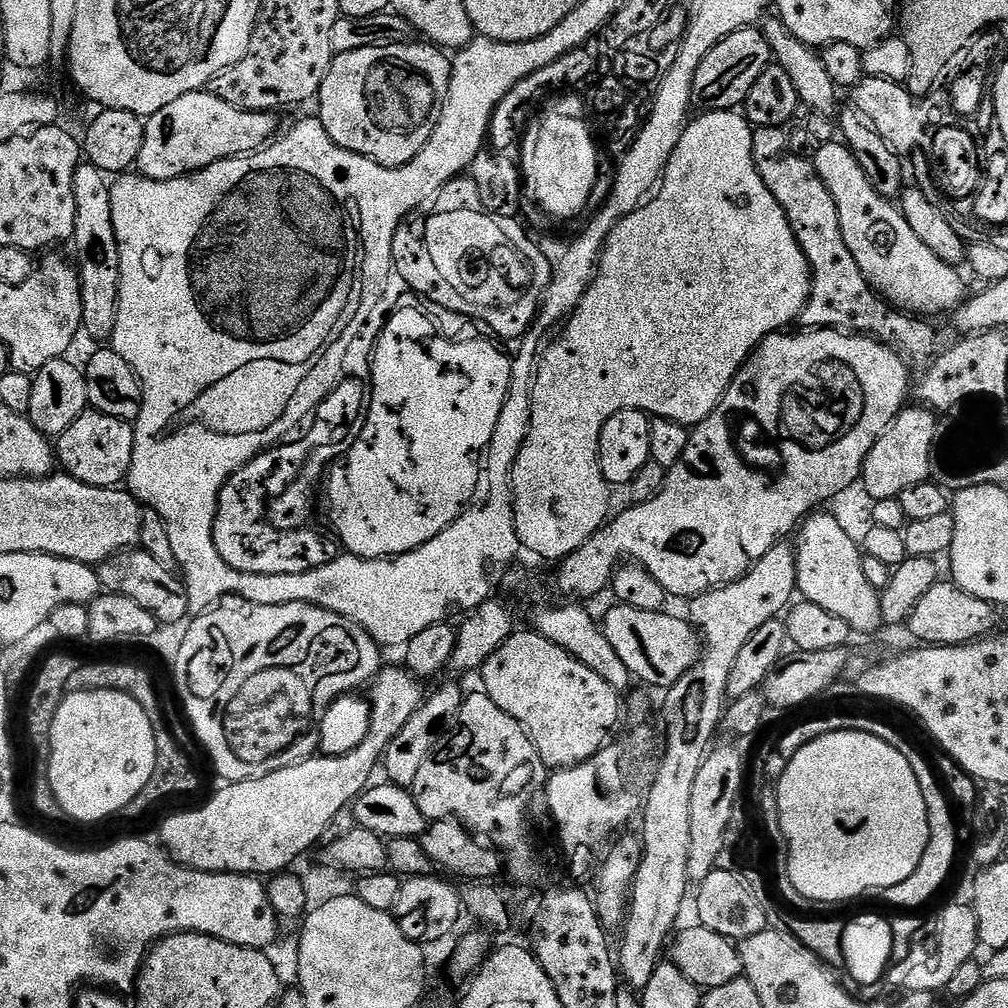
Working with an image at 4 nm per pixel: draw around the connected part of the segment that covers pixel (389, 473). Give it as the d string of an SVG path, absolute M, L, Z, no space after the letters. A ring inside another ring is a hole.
M409 311L403 315L397 315L396 320L387 321L380 339L372 353L370 368L372 368L372 380L370 379L370 395L375 398L375 407L365 420L365 429L362 436L353 444L350 455L339 458L333 463L332 471L327 473L328 480L328 504L332 507L331 527L336 531L342 531L344 535L343 551L350 556L357 556L363 560L387 560L393 556L401 556L414 549L420 548L444 529L454 523L464 509L475 499L476 491L482 479L482 459L492 438L496 433L498 420L503 412L504 404L508 402L508 394L514 383L513 361L500 348L495 348L488 340L464 340L461 344L455 344L444 336L436 336L436 328L428 321L425 313L412 315Z

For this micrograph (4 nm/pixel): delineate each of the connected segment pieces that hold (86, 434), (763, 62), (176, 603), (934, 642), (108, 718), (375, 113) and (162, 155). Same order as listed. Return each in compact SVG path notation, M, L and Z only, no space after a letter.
M95 410L84 412L54 440L59 467L67 475L78 478L78 482L99 488L115 488L125 483L132 465L133 450L133 425L127 420L119 420Z
M753 26L743 28L734 34L725 36L722 42L718 42L706 54L706 58L702 58L702 62L698 66L698 70L694 74L694 86L692 87L692 98L695 107L704 112L727 112L736 110L745 103L751 92L751 87L758 81L759 76L770 65L772 60L772 52L768 48L768 43L764 37L763 31L759 27Z
M125 550L105 560L99 565L98 571L100 587L105 593L125 596L138 602L138 606L150 610L150 614L154 614L154 618L161 625L176 624L184 615L189 615L188 590L184 587L183 579L169 565L158 562L158 558L148 552Z
M936 583L928 591L926 598L918 602L918 606L906 621L906 628L909 628L920 639L917 641L928 646L971 644L972 641L989 635L997 627L995 626L997 609L993 605L966 594L961 588L957 588L955 583L944 583Z
M90 690L89 692L68 692L50 730L50 758L46 761L46 775L58 798L60 811L72 820L92 824L107 816L123 813L124 808L150 782L156 765L156 739L154 726L142 710L142 706L132 696L118 690Z
M409 42L398 46L378 46L350 50L331 57L332 65L320 87L318 118L340 148L370 158L387 168L409 164L426 142L444 113L448 87L452 81L451 59L428 42Z
M211 90L182 94L170 106L162 106L162 110L147 117L139 171L151 180L173 180L201 172L219 160L258 152L277 139L281 131L278 117L276 112L247 112L230 106L230 102L222 102Z

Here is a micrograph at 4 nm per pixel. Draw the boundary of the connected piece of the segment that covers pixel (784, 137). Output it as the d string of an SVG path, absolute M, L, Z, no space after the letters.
M787 127L756 128L752 133L752 157L770 194L774 194L782 206L796 241L806 254L808 267L812 269L812 293L800 312L799 323L808 330L835 328L871 334L909 357L926 355L936 336L928 325L931 323L893 308L868 285L862 270L858 270L858 262L854 262L854 254L850 254L850 246L846 246L842 238L838 206L834 206L830 190L826 190L807 155L795 156L788 152L788 131Z

